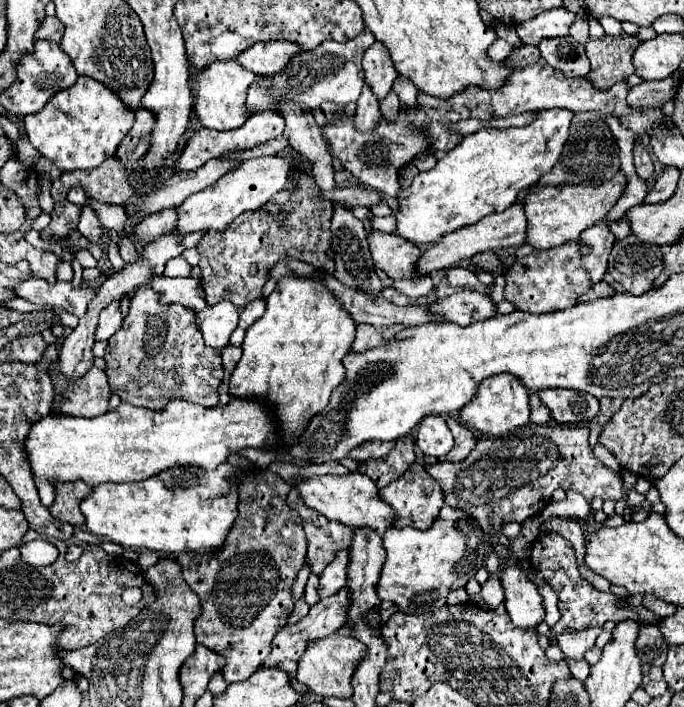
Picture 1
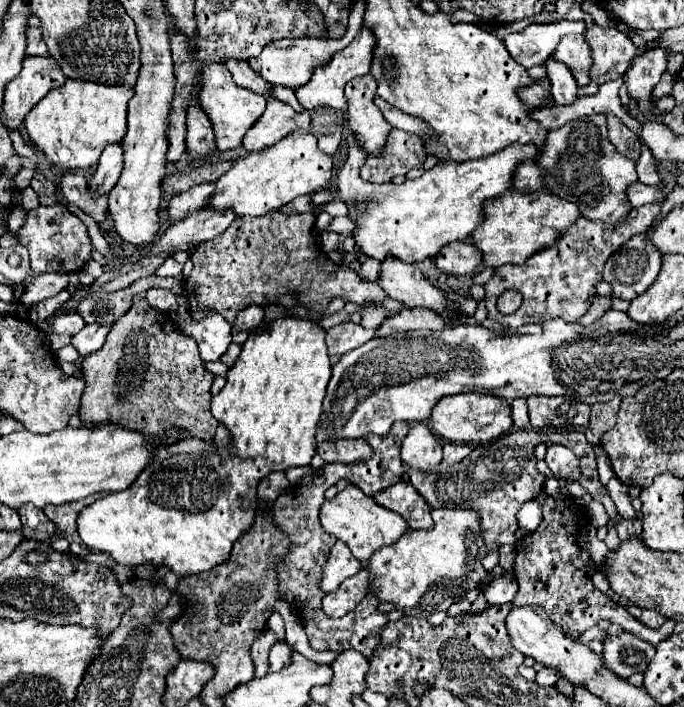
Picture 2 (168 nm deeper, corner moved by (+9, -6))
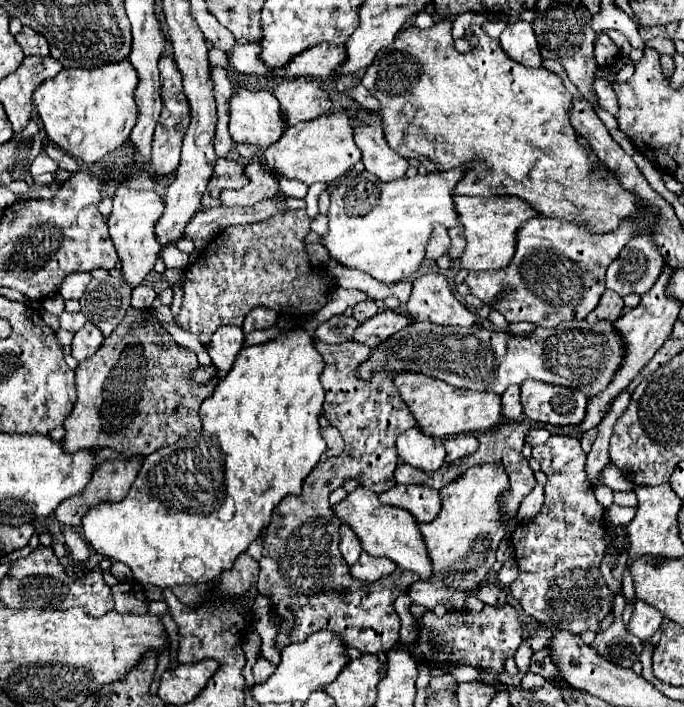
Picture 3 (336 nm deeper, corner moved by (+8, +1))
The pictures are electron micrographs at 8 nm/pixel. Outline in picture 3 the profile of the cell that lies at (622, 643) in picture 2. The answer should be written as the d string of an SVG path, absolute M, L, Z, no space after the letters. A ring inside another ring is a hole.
M615 614L613 624L605 632L597 634L597 638L591 642L591 648L595 648L603 658L611 660L613 664L631 668L633 662L641 656L643 642L625 628L621 614Z

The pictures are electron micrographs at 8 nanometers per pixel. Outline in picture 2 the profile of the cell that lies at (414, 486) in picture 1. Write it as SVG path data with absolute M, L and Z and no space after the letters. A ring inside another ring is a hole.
M400 481L384 491L378 491L374 495L374 501L398 515L402 515L410 529L430 529L434 527L434 521L430 517L430 505L424 501L424 497L408 483Z

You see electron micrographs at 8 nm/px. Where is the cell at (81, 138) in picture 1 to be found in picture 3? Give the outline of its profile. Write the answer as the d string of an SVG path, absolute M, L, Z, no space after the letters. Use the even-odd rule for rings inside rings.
M123 60L119 64L107 64L91 70L61 70L55 78L47 78L33 94L35 108L39 112L39 118L45 126L45 132L49 140L53 140L63 152L69 156L83 160L87 164L101 162L109 152L119 148L129 140L131 128L135 126L137 120L137 108L135 108L135 84L139 84L135 68L131 68L129 60Z

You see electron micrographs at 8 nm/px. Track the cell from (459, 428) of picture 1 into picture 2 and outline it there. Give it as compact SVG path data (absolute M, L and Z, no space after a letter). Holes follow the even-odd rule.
M446 443L444 445L444 461L442 465L454 465L460 463L464 457L468 457L472 453L472 445L464 445L464 443Z

